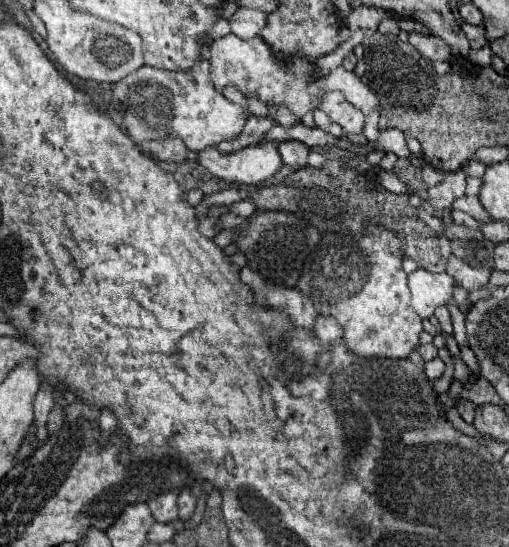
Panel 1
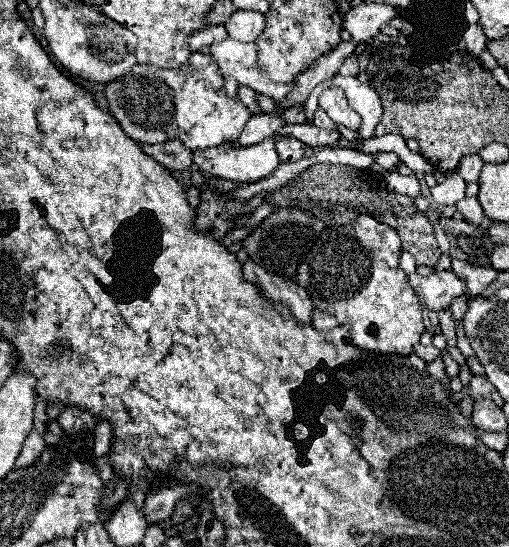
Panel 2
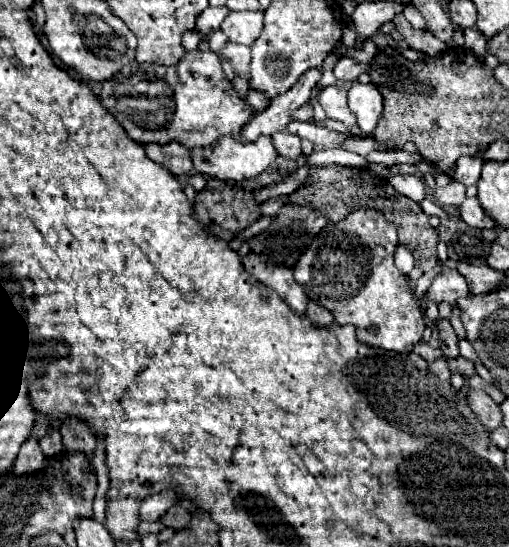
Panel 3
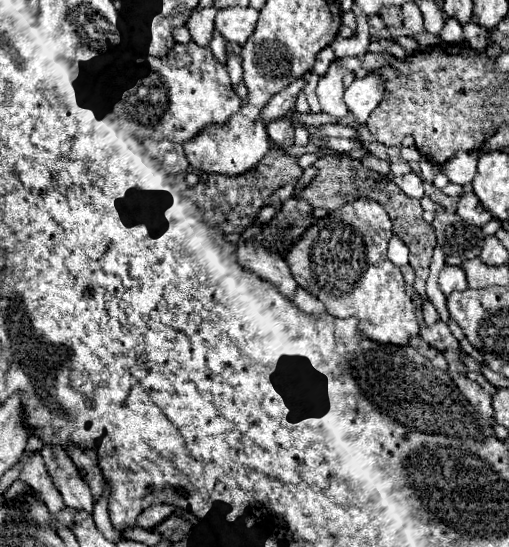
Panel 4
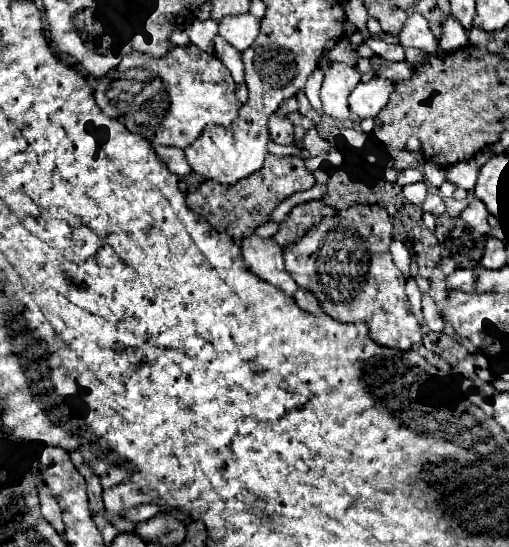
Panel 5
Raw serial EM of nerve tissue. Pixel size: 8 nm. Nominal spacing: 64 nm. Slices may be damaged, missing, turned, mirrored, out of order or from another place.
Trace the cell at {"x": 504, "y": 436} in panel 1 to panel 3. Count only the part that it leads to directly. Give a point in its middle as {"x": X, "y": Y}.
{"x": 481, "y": 404}

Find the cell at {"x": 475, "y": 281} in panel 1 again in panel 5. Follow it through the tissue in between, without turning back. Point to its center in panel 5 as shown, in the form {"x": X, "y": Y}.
{"x": 491, "y": 282}

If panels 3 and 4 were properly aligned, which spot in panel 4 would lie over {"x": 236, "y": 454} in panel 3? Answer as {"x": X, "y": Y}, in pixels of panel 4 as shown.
{"x": 240, "y": 459}

